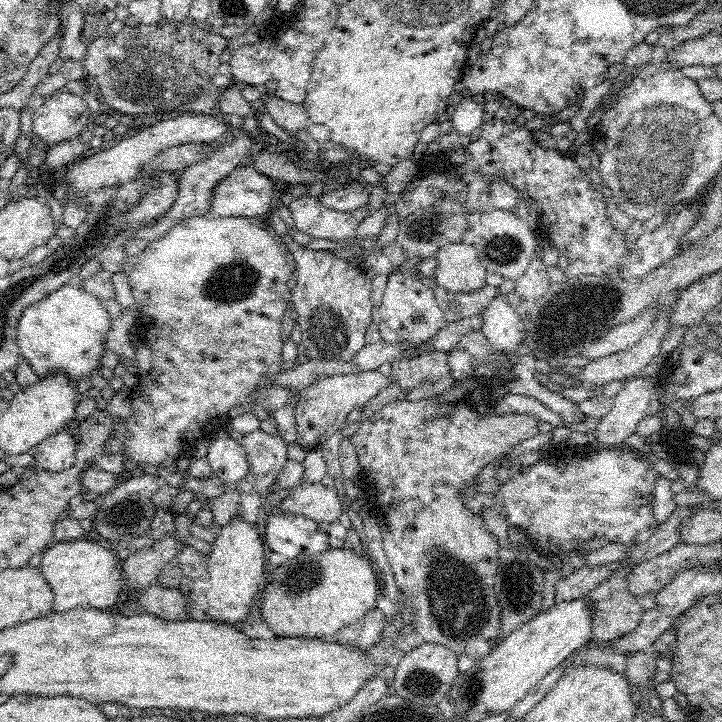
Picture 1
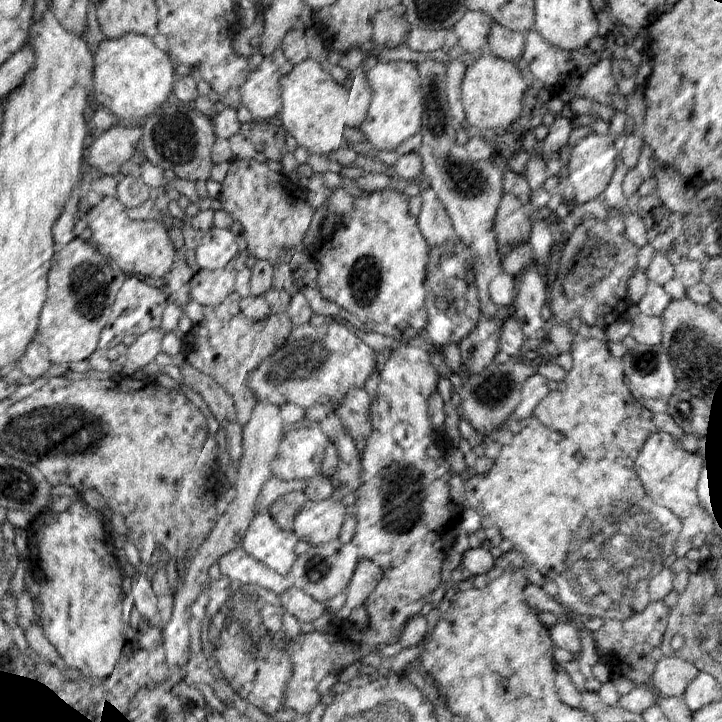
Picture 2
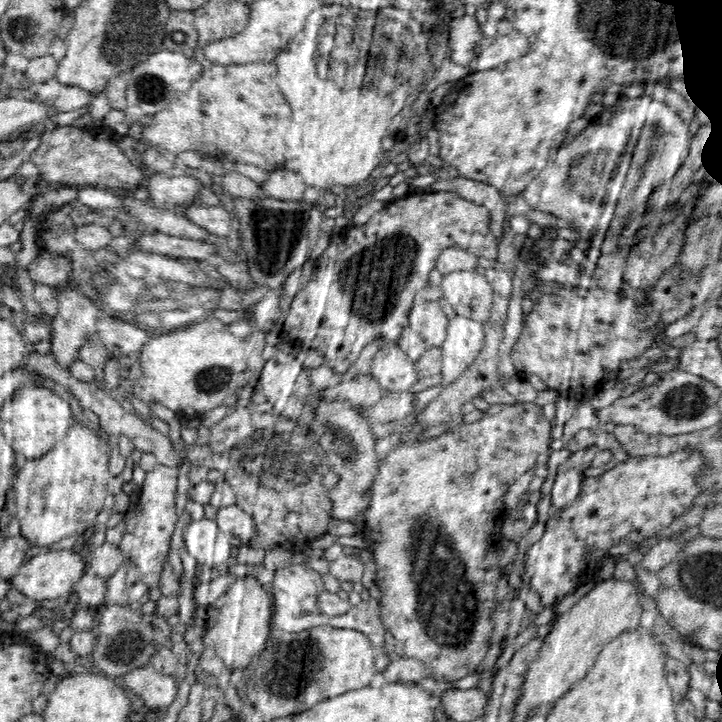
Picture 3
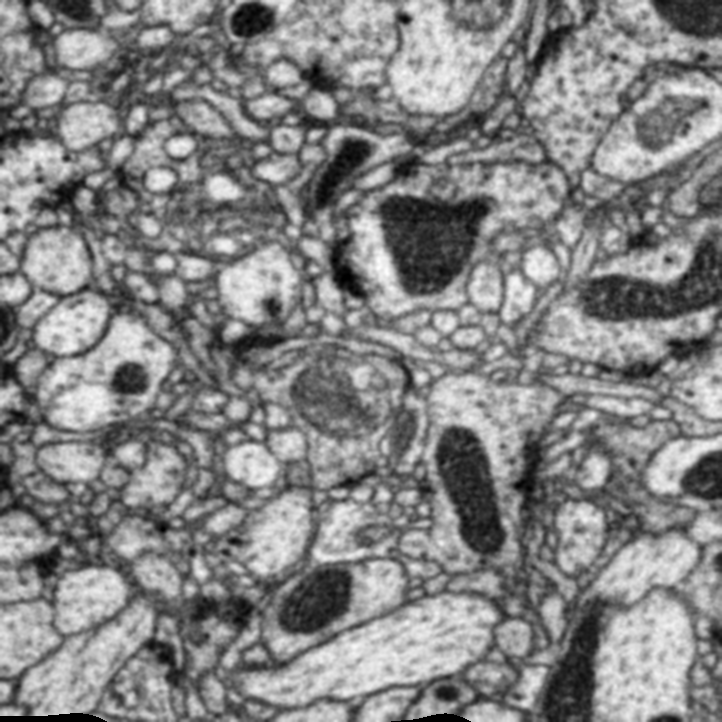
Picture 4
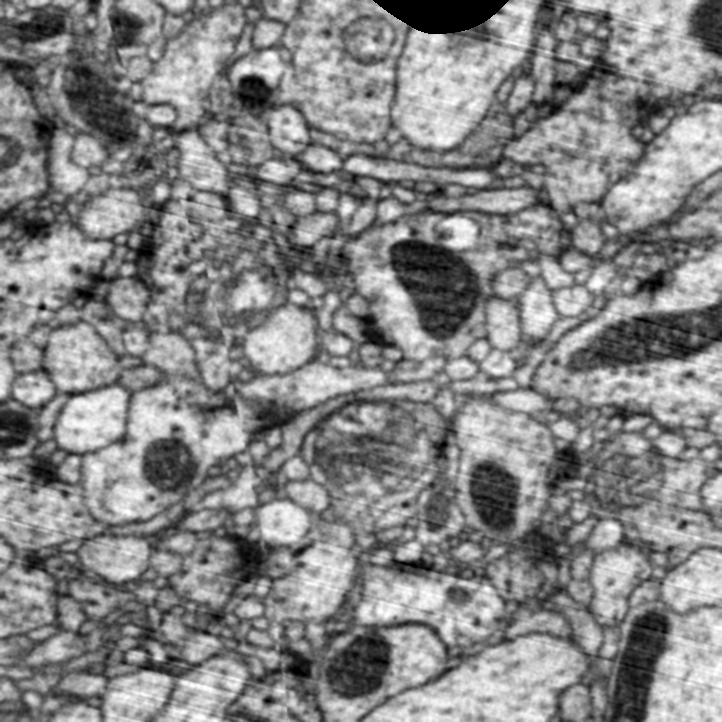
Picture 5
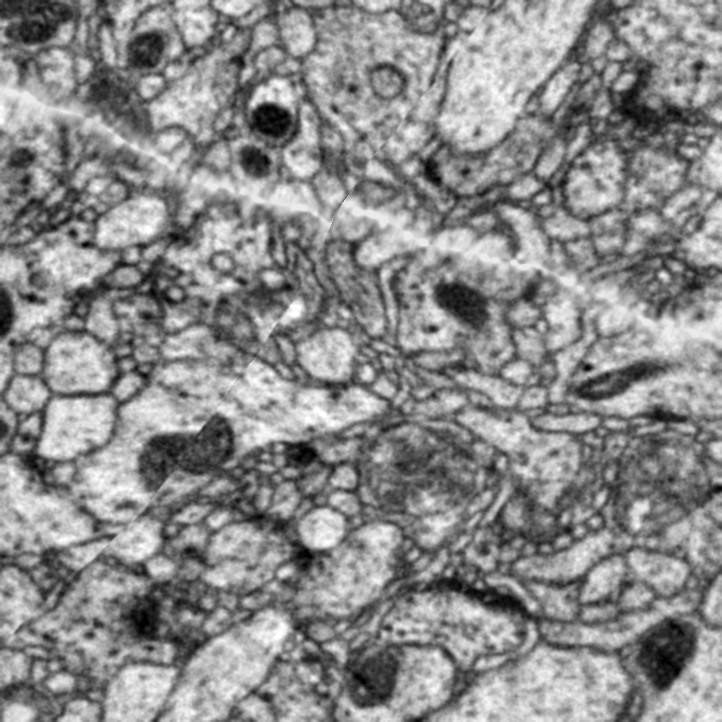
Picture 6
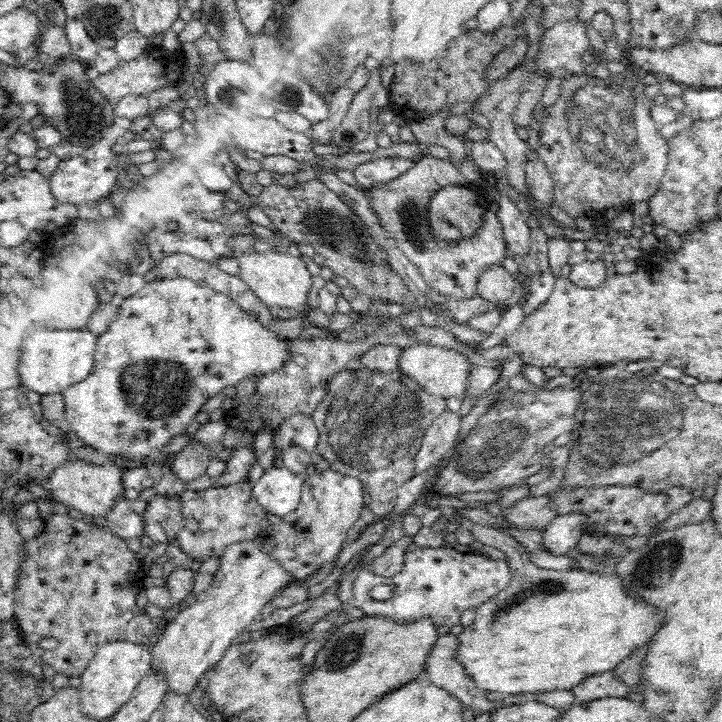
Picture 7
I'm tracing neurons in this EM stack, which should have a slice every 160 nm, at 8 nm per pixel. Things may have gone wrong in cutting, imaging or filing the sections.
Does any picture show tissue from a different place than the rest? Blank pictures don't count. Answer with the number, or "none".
none

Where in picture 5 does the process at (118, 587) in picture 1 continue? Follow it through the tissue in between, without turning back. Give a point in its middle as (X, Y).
(131, 700)

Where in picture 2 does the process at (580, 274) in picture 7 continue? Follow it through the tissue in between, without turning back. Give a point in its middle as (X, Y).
(324, 572)

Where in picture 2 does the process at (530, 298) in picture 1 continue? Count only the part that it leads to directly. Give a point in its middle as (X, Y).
(296, 603)

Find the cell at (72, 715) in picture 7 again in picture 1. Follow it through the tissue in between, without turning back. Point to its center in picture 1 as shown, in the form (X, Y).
(13, 596)

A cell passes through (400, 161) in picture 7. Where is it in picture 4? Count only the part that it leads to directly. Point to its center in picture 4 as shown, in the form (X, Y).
(276, 169)

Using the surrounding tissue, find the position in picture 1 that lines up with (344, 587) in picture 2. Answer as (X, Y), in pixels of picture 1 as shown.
(515, 222)

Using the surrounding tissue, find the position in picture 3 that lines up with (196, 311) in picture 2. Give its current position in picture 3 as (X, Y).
(269, 538)

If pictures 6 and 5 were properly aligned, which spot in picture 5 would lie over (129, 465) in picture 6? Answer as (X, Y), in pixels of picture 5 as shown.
(131, 460)

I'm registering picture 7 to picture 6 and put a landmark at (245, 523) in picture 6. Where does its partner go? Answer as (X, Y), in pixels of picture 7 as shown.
(204, 487)

